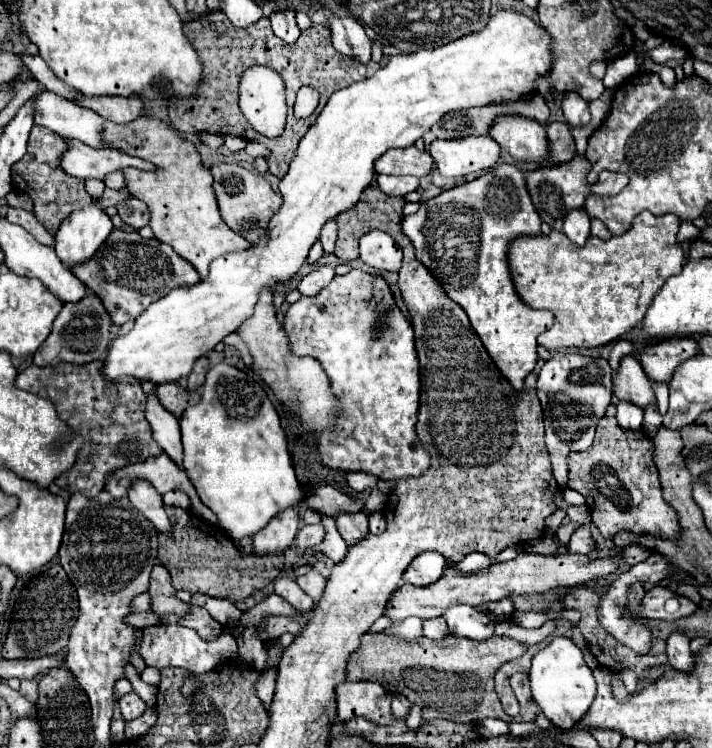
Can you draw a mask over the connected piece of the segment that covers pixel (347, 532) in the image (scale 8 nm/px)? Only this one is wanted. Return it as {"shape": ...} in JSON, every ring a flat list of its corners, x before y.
{"shape":[[364,511,360,513,338,513,336,515,336,527,342,539,348,545,354,545,360,541,360,537,368,535,368,515]]}

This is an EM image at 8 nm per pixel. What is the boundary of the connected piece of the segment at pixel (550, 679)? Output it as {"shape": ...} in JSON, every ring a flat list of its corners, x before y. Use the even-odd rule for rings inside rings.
{"shape":[[556,637,546,649,538,651,530,667,532,699,540,705,544,715,562,731,570,731,584,717,596,697,596,681,592,669,586,665,582,651,568,637]]}

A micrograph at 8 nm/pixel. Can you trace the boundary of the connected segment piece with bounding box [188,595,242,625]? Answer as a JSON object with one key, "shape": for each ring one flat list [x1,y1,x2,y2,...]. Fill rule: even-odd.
{"shape":[[192,595,190,601,188,601,188,605,192,605,192,607,204,607,222,625,236,623,236,621,240,621,240,615,242,615,242,611,238,611,232,601,212,599,212,597,206,597,206,595]]}

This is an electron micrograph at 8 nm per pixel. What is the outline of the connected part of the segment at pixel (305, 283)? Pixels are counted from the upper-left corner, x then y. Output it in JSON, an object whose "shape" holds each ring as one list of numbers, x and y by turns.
{"shape":[[318,265,310,275,306,275,300,285,298,285,298,291,306,297,314,297,318,295,330,281,334,279,334,269,328,267,328,265]]}

